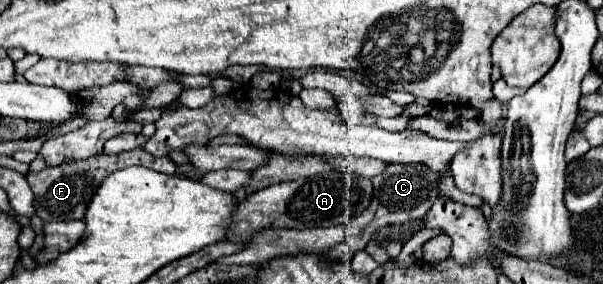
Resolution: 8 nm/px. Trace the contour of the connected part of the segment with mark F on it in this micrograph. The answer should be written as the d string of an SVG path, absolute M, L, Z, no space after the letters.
M132 149L132 151L124 151L118 155L106 155L106 153L98 153L92 155L88 159L82 161L68 161L56 167L46 167L38 173L28 173L26 181L30 183L32 191L34 191L34 207L36 207L36 215L48 223L48 221L70 221L70 219L84 219L86 209L96 193L96 189L100 187L100 183L114 173L114 169L124 169L130 165L142 165L154 171L162 171L162 173L176 173L176 163L170 161L168 157L154 157L144 149Z

